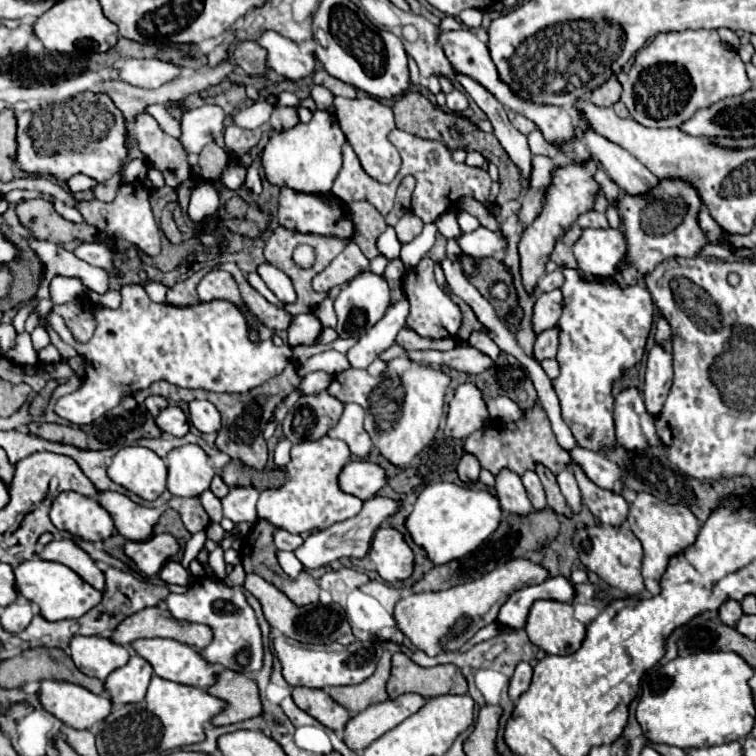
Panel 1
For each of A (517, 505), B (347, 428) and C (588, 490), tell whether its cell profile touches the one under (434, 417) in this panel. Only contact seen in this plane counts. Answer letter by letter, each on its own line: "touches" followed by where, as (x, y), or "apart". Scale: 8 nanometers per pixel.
A: apart
B: touches (363, 421)
C: apart

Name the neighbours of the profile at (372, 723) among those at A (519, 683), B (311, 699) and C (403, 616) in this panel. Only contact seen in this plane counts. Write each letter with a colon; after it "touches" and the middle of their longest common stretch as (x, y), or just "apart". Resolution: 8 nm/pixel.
A: apart
B: touches (346, 725)
C: apart

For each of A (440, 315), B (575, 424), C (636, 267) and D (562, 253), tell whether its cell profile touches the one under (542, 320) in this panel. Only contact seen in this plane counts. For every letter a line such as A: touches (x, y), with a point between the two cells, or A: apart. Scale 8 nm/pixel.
A: apart
B: touches (562, 305)
C: apart
D: apart

